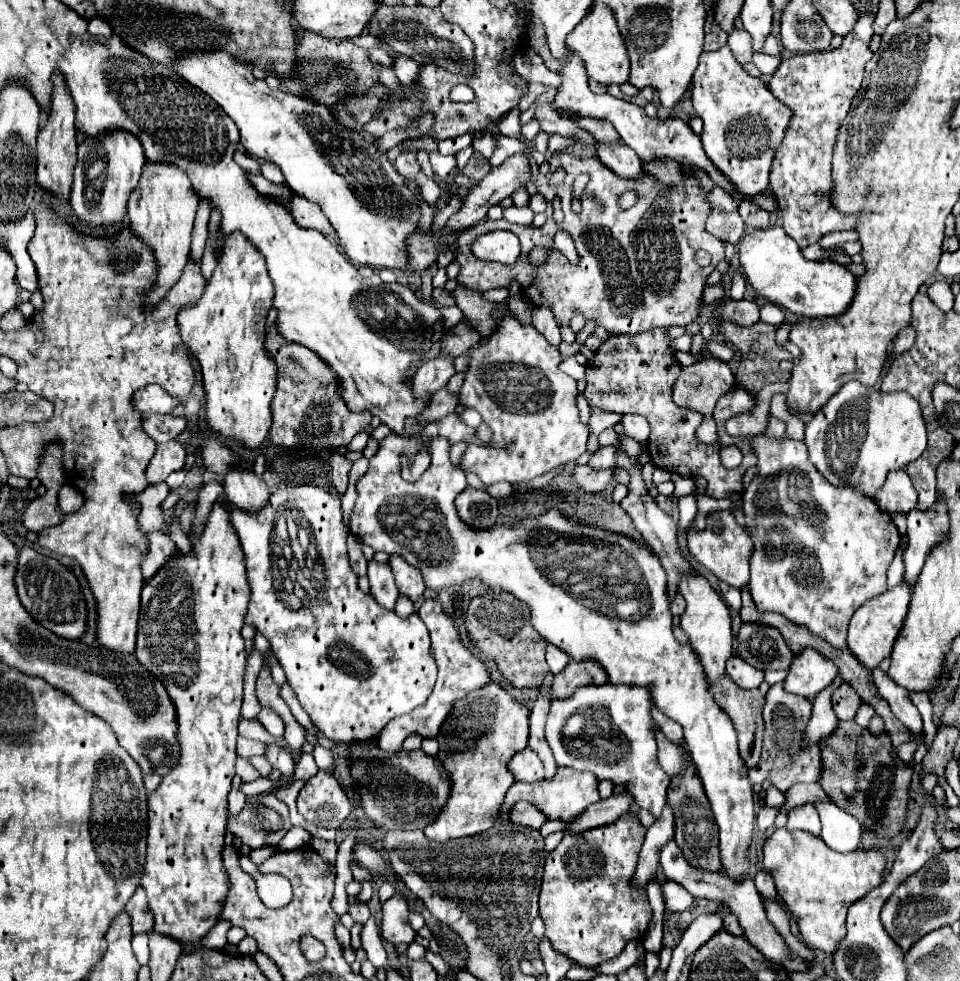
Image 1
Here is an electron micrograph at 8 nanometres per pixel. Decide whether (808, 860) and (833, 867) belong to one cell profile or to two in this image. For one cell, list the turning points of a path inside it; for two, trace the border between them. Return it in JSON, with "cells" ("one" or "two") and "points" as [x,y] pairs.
{"cells":"one","points":[[820,870]]}

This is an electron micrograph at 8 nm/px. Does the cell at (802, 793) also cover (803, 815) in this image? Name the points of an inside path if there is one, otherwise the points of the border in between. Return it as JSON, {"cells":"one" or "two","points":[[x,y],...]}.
{"cells":"two","points":[[788,810],[795,808],[796,806],[803,806],[804,804],[813,803]]}

